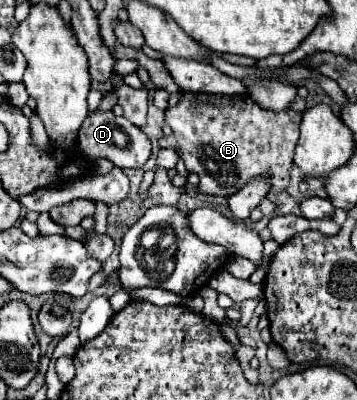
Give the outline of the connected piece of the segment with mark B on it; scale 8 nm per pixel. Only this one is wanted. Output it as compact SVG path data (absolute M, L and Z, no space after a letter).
M116 43L114 53L118 59L136 59L146 71L156 87L178 95L178 105L166 111L166 123L172 127L172 135L160 139L160 147L176 149L182 157L186 169L200 177L198 191L212 197L230 197L240 191L250 179L258 179L268 171L270 191L284 191L290 183L292 157L298 141L300 113L292 109L286 111L266 111L258 107L248 95L210 95L180 91L172 75L166 71L162 61L154 61L144 53L138 53L122 43Z

